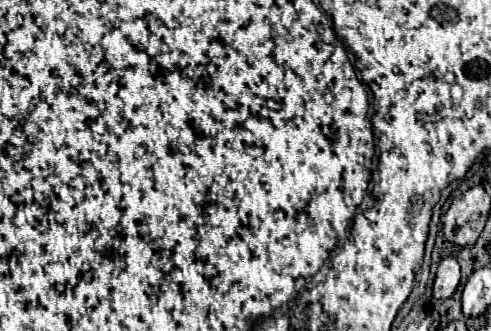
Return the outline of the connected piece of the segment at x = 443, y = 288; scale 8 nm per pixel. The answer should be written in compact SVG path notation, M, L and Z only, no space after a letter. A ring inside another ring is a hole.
M444 258L436 270L432 294L436 300L446 300L454 294L456 286L460 282L460 266L456 258Z

